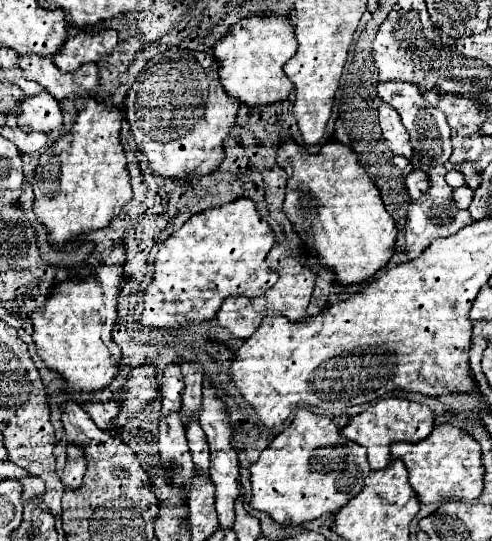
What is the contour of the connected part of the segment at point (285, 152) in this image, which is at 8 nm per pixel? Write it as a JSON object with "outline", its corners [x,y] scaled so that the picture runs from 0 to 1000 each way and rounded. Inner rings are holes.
{"outline":[[[573,242],[561,301],[585,320],[577,394],[593,409],[610,445],[642,464],[691,523],[744,519],[789,486],[801,471],[805,412],[780,386],[772,353],[728,301],[728,287],[707,268],[667,261],[646,283],[630,283],[585,242]]]}

